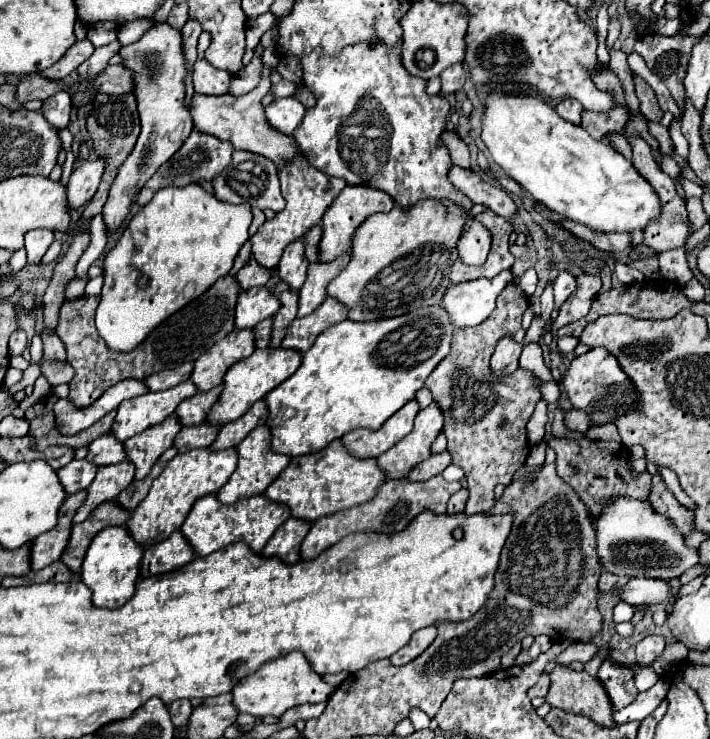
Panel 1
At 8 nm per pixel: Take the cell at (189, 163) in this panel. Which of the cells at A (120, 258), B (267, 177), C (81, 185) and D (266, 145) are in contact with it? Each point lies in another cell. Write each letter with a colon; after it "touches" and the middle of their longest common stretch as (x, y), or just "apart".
A: touches (169, 187)
B: touches (225, 168)
C: apart
D: touches (215, 136)

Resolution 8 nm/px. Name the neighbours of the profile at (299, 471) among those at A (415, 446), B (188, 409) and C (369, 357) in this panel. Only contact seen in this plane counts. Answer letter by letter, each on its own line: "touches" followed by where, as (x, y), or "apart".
A: touches (381, 468)
B: apart
C: touches (318, 451)

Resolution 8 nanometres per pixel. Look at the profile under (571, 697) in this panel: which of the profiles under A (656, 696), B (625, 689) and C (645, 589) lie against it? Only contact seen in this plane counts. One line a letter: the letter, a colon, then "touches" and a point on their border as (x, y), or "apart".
A: touches (613, 717)
B: touches (606, 692)
C: apart

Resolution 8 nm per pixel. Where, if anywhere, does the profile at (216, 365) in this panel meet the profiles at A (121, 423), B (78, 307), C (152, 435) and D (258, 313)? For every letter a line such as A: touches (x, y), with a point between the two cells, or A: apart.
A: touches (194, 384)
B: touches (214, 344)
C: apart
D: touches (244, 327)

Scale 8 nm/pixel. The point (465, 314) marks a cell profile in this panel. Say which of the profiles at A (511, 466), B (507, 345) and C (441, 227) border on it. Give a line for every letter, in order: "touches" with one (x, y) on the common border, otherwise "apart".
A: touches (491, 312)
B: apart
C: touches (444, 293)

